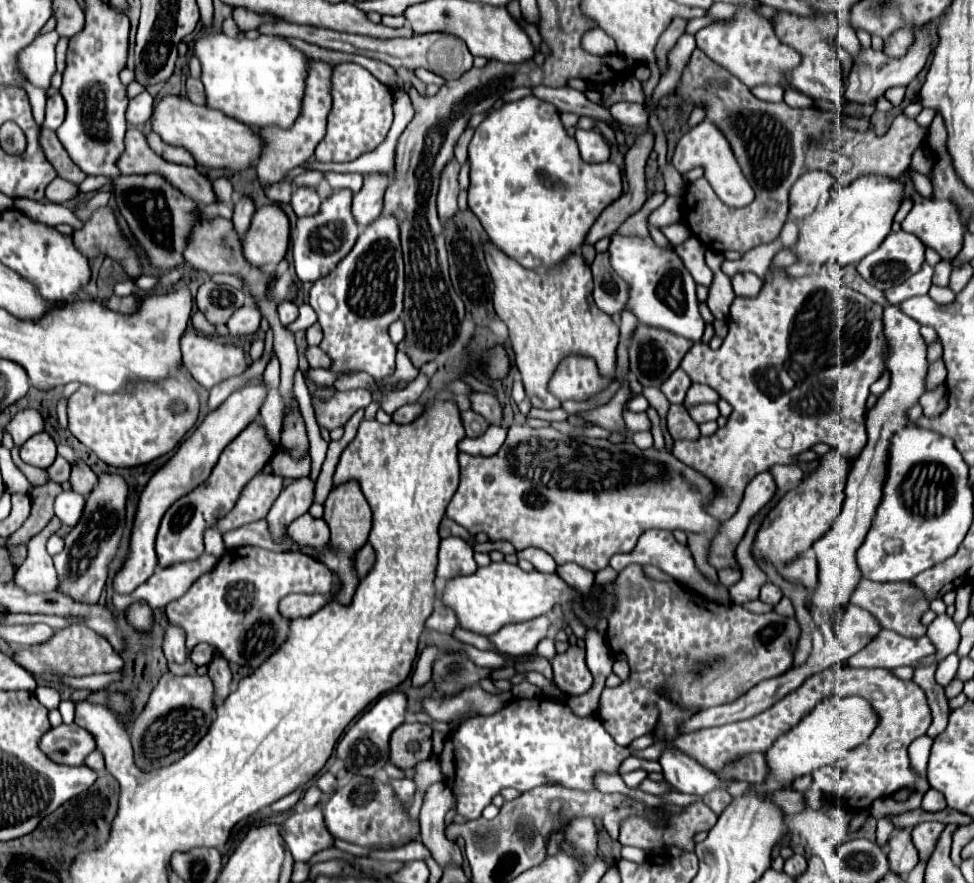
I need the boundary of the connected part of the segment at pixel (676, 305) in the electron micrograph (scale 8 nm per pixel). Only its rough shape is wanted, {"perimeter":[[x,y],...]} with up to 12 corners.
{"perimeter":[[613,235],[641,323],[701,341],[697,285],[675,251]]}

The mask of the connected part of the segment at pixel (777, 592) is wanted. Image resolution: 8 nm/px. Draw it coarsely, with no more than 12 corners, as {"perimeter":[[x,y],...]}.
{"perimeter":[[773,583],[761,587],[759,599],[767,605],[777,605],[783,597]]}

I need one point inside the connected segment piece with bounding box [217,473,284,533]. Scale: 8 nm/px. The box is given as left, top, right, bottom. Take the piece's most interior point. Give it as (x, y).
(259, 494)

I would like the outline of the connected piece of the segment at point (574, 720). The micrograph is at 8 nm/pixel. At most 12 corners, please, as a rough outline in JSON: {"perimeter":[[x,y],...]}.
{"perimeter":[[549,697],[465,721],[441,767],[457,813],[503,789],[591,791],[629,749]]}

